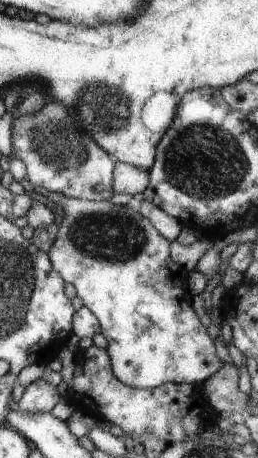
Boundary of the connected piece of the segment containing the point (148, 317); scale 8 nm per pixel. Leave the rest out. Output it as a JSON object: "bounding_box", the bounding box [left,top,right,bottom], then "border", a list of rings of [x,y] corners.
{"bounding_box":[47,192,225,389],"border":[[[50,192],[47,199],[60,207],[63,213],[62,224],[58,229],[56,239],[54,239],[54,245],[47,251],[48,259],[50,259],[52,267],[60,274],[60,277],[62,277],[65,283],[74,286],[76,295],[82,299],[83,305],[90,309],[94,313],[94,317],[98,319],[100,333],[106,337],[108,342],[105,350],[111,359],[113,374],[120,383],[128,385],[128,387],[136,387],[136,389],[152,389],[167,383],[198,384],[206,381],[218,369],[224,367],[225,363],[217,355],[212,336],[204,328],[200,318],[196,315],[194,309],[192,309],[191,301],[193,295],[188,291],[186,286],[185,276],[187,272],[185,268],[179,266],[170,258],[170,242],[160,235],[148,218],[142,216],[140,212],[126,207],[126,205],[116,205],[111,201],[97,202],[94,200],[76,199],[74,197],[66,197],[66,195],[58,192]]]}

